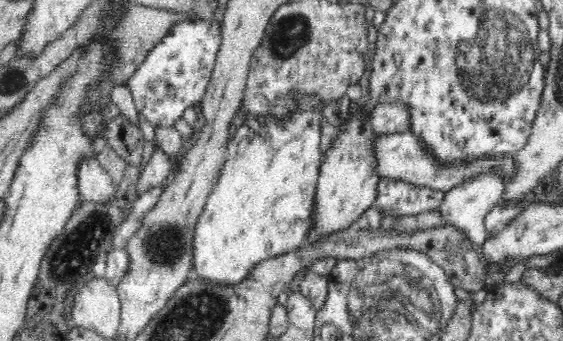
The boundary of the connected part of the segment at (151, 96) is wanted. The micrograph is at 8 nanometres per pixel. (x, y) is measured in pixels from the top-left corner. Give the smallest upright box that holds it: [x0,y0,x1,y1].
[126,19,220,127]

